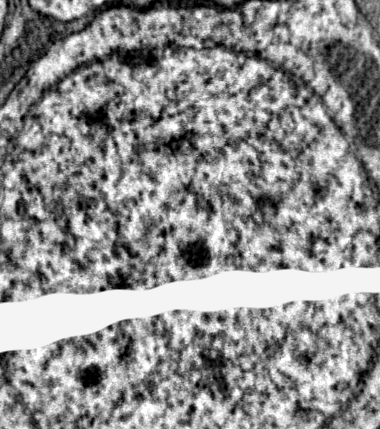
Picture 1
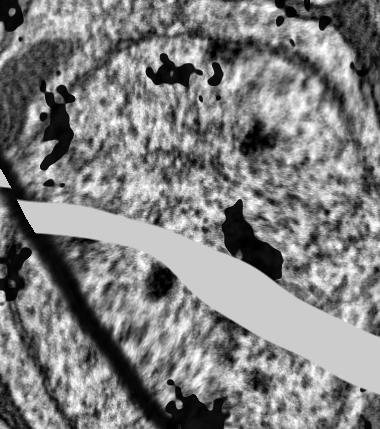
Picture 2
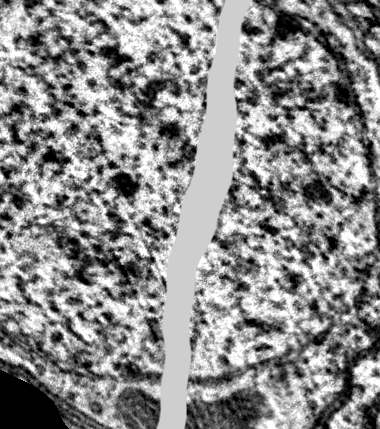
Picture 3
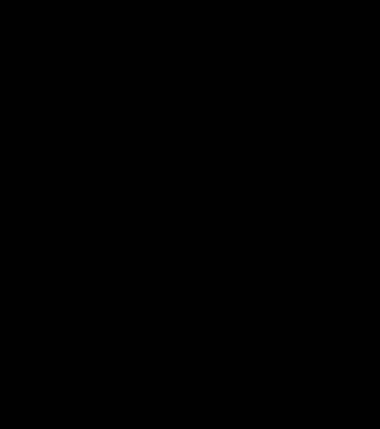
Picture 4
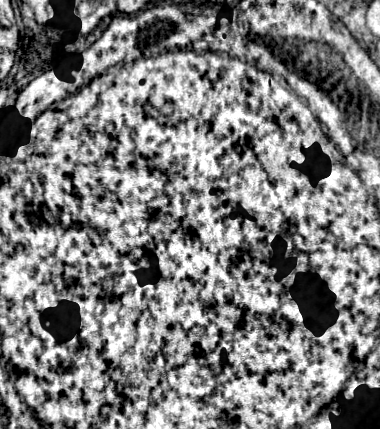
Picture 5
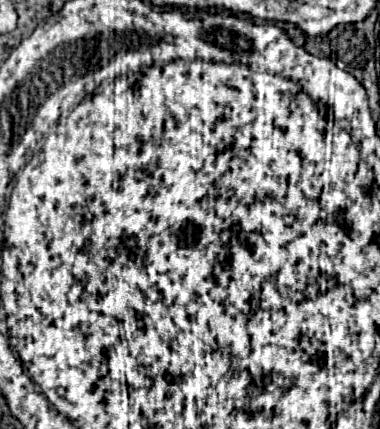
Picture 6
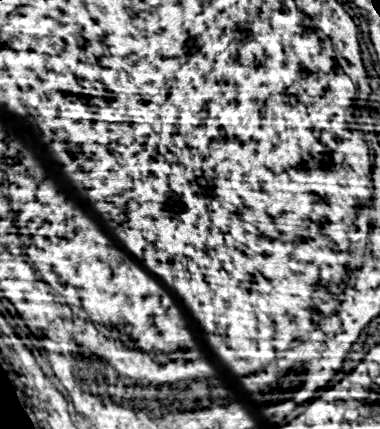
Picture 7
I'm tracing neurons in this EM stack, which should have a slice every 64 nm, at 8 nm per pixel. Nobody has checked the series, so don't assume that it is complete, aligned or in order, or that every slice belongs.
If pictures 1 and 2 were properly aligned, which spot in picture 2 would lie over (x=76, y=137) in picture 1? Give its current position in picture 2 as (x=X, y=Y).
(x=288, y=163)

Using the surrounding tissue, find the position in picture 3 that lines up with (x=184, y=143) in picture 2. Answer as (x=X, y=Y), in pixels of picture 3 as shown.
(x=275, y=248)

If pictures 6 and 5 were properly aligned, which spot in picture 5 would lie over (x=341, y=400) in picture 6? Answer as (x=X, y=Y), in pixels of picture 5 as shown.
(x=45, y=408)

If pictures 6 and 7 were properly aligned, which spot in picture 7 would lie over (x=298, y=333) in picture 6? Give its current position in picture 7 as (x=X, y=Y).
(x=238, y=67)

